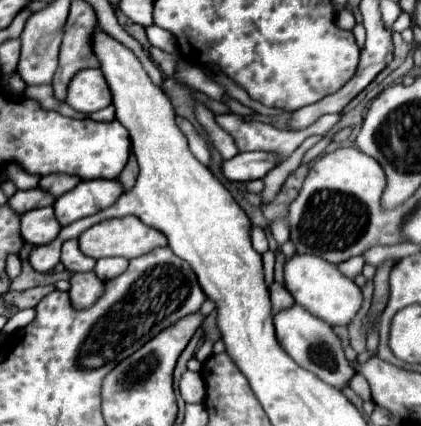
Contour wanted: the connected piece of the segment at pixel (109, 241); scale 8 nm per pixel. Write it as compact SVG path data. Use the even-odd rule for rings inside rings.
M123 216L123 218L111 218L105 222L99 222L99 224L91 226L89 230L85 230L79 236L79 246L81 246L83 254L87 254L95 260L107 258L107 256L123 256L123 258L131 260L153 248L167 246L167 236L151 226L145 226L137 216Z

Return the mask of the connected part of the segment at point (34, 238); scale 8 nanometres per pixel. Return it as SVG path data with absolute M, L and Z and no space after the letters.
M37 208L29 210L21 216L21 236L25 242L33 242L35 246L49 244L57 234L61 226L55 220L53 208Z

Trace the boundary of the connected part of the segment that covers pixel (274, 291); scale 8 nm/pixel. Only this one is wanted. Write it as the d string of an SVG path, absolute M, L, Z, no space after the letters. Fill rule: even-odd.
M273 282L273 286L271 286L271 304L273 304L273 316L275 316L277 312L287 310L287 308L293 306L293 296L285 288L281 288L277 282Z

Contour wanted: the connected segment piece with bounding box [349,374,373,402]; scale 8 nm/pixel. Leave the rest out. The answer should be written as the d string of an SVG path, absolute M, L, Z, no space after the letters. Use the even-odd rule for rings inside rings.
M355 374L355 376L353 376L353 382L351 382L349 386L351 386L351 390L355 390L365 402L367 402L367 400L373 400L373 396L371 396L371 386L369 386L369 382L367 382L361 374Z

